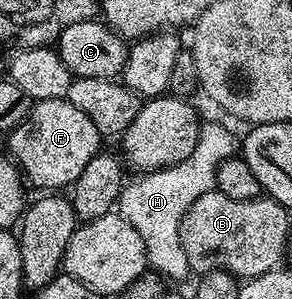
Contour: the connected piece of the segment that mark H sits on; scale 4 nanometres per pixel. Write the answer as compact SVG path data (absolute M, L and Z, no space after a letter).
M218 122L201 123L196 148L184 160L175 166L164 166L161 170L143 173L135 182L127 181L122 188L122 194L116 203L117 213L140 232L140 240L144 240L146 261L149 269L163 279L171 278L174 282L182 282L192 273L188 256L180 240L180 224L188 208L200 196L216 187L216 172L224 160L235 157L236 138L226 126Z

